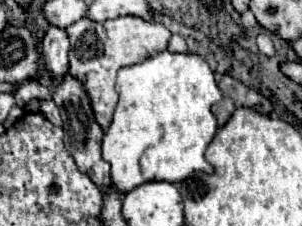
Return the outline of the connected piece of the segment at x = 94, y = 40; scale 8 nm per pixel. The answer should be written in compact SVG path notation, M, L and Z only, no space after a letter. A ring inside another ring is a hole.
M119 16L105 22L91 22L89 18L81 18L65 28L71 50L69 50L69 74L81 82L85 92L89 94L93 114L97 124L107 130L113 120L113 110L117 104L117 92L115 92L115 74L123 66L139 64L147 58L153 58L155 54L163 52L167 48L167 42L171 38L171 32L159 24L149 22L139 16ZM99 52L99 62L97 62Z

